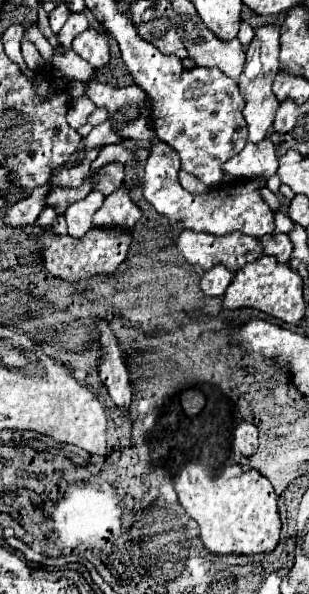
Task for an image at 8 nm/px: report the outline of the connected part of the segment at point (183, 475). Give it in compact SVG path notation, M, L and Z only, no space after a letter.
M186 463L174 477L174 489L182 509L198 523L204 547L212 553L260 553L272 551L280 539L280 517L276 509L276 493L270 481L256 469L244 469L240 465L226 465L220 475L212 475L202 463Z

